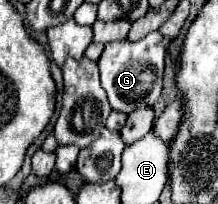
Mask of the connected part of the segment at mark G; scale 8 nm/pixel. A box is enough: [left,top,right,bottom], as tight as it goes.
[97,31,169,113]

